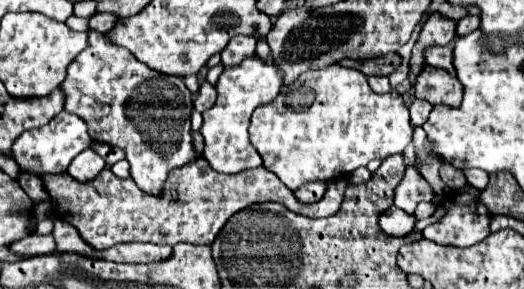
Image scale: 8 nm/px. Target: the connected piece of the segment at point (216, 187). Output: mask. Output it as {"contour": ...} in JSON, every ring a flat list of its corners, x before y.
{"contour":[[202,157,180,169,172,169,162,197,144,193,130,177,120,179,110,169,102,169,96,179,86,183,76,181,68,173,44,175,42,181,48,189,56,219,74,225,80,237,94,249,106,249,128,241,158,245,176,245,186,241,192,245,210,245,228,217,252,203,278,201,304,217,330,217,340,209,344,199,344,177,328,181,326,193,318,203,296,205,294,193,284,187,274,173,268,173,268,169,256,167,244,173,234,173,232,177,224,177,222,173,216,173]]}

